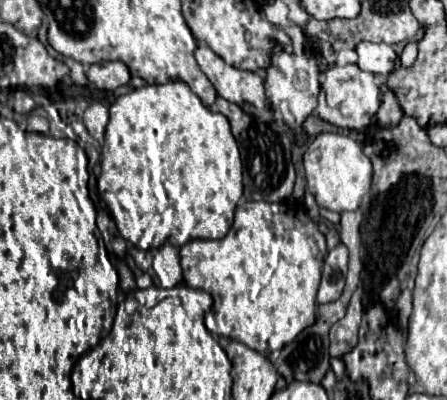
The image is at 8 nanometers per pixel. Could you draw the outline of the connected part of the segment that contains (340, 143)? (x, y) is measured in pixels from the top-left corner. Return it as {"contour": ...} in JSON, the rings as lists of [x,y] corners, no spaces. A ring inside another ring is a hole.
{"contour":[[[322,133],[318,135],[303,156],[306,171],[306,187],[314,195],[316,203],[330,211],[356,211],[362,197],[370,191],[372,163],[363,151],[363,145],[352,135]]]}

